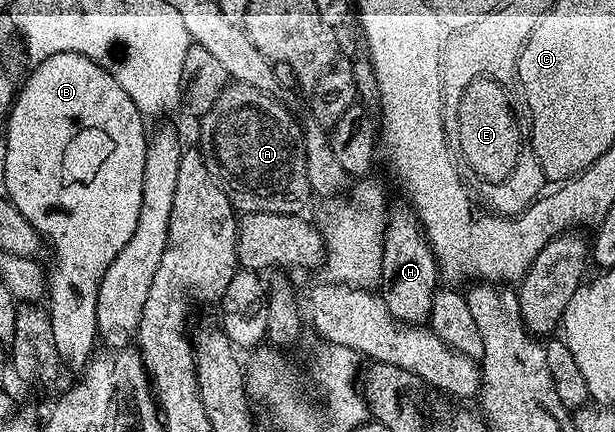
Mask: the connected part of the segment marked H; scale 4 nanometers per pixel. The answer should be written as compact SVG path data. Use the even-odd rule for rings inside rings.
M391 213L386 219L386 239L382 245L382 277L380 296L397 322L429 323L434 293L440 288L437 259L426 238L426 231L418 222L417 214Z

